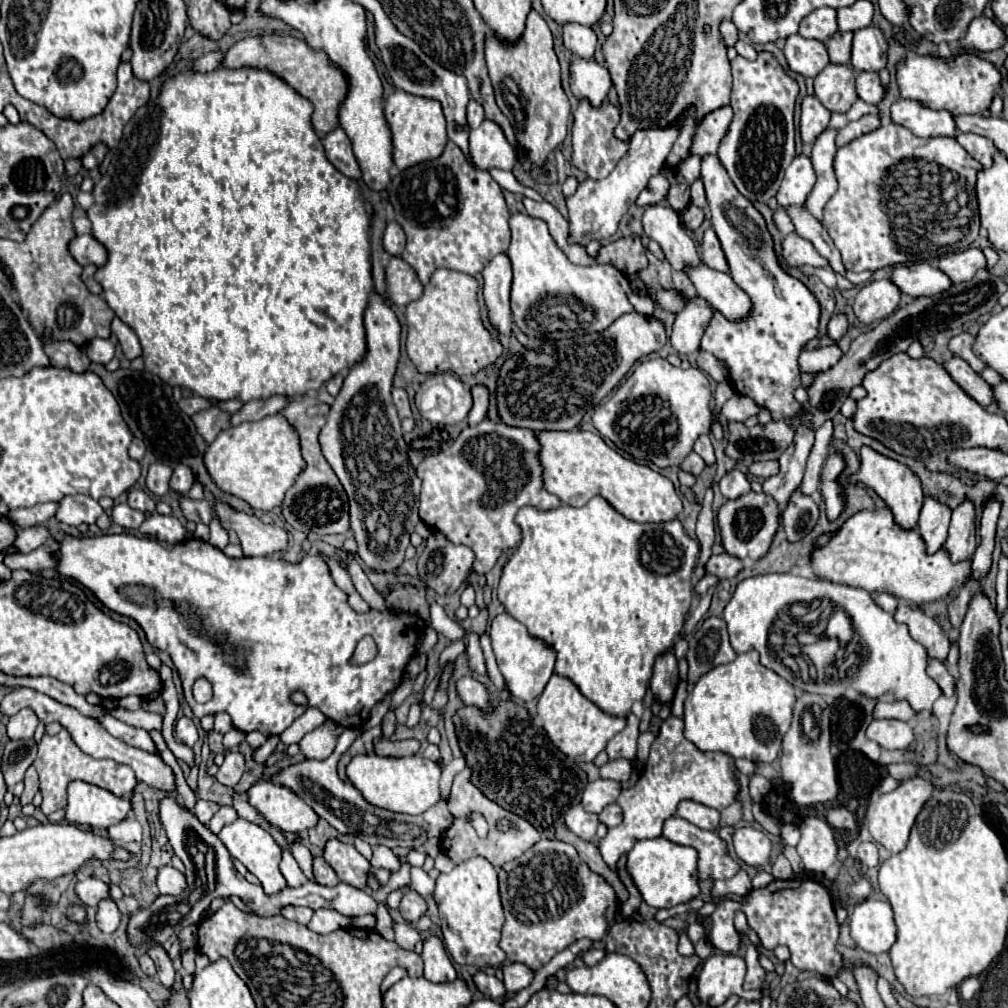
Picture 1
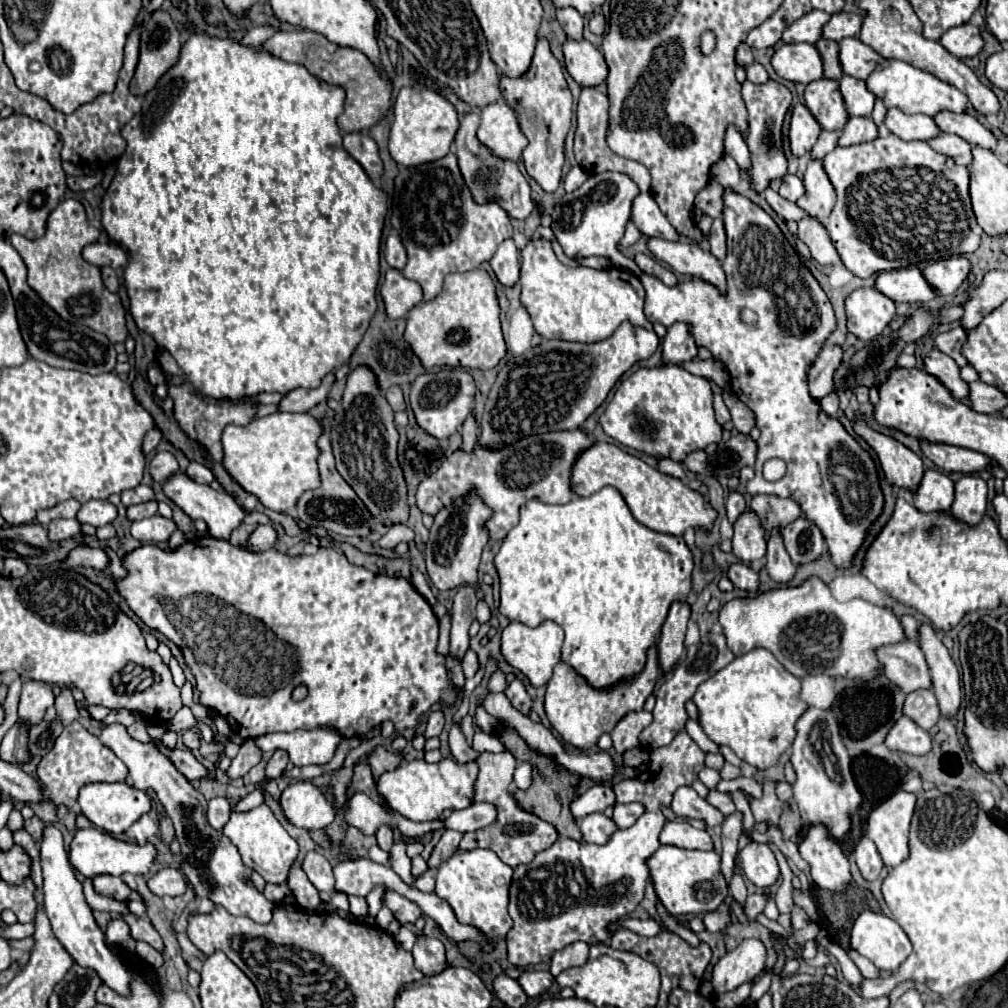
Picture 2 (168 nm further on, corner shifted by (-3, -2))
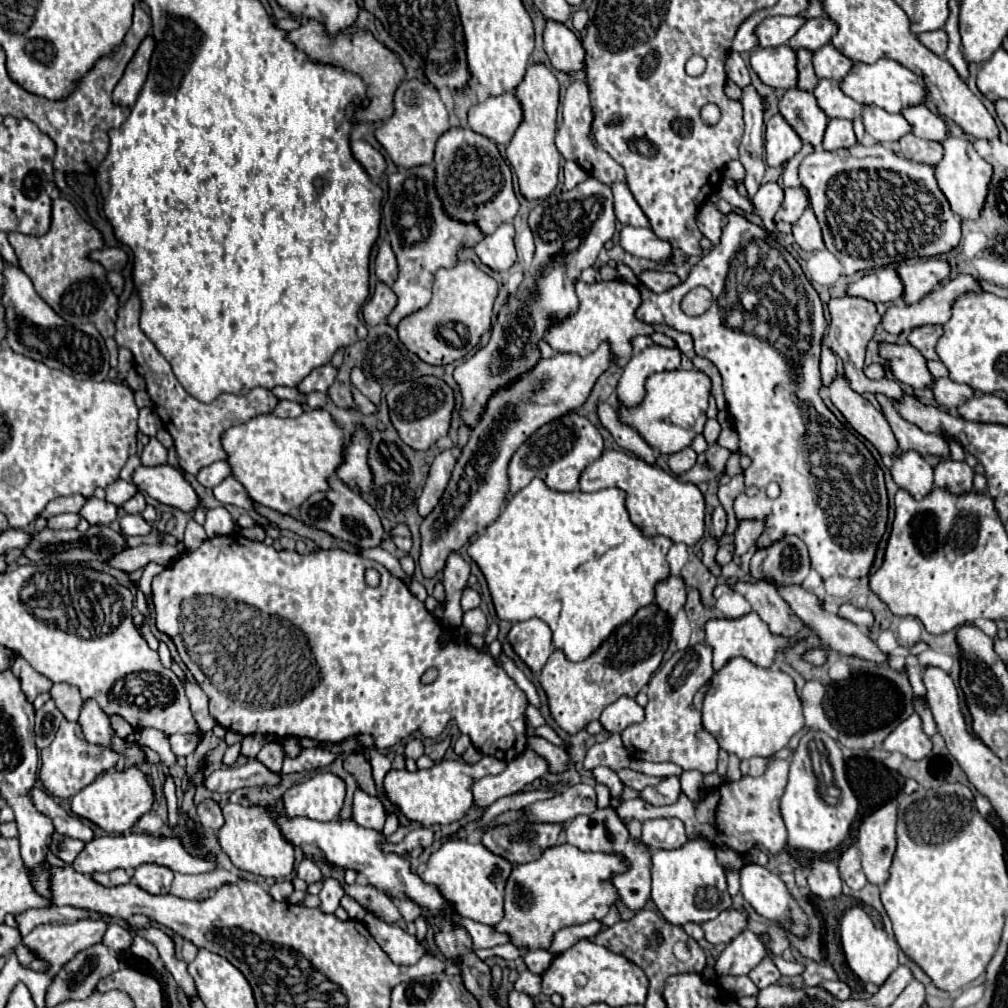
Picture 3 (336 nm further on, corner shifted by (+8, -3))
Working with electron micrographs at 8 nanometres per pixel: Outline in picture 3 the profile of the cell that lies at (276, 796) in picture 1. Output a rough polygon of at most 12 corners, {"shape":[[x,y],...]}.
{"shape":[[316,773],[282,797],[284,813],[332,821],[346,785]]}

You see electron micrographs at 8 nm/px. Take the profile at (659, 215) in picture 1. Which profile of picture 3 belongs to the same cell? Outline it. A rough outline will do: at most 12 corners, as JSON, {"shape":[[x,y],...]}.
{"shape":[[610,183],[616,219],[650,225],[626,183]]}

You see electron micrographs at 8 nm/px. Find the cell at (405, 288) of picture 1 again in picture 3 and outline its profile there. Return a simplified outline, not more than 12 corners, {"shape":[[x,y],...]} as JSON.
{"shape":[[378,283],[362,309],[366,325],[378,325],[396,307],[394,291]]}

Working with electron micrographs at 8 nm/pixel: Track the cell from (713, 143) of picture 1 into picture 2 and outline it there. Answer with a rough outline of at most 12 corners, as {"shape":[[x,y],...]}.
{"shape":[[731,124],[725,132],[725,152],[747,170],[747,144]]}

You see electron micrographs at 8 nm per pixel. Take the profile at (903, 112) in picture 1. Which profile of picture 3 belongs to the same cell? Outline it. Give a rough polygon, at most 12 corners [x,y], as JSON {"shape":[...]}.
{"shape":[[864,105],[862,123],[878,143],[910,131],[902,115]]}

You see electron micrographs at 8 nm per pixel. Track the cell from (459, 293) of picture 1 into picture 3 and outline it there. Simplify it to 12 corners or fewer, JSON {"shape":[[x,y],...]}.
{"shape":[[472,261],[436,271],[398,337],[426,363],[491,329],[498,283]]}

